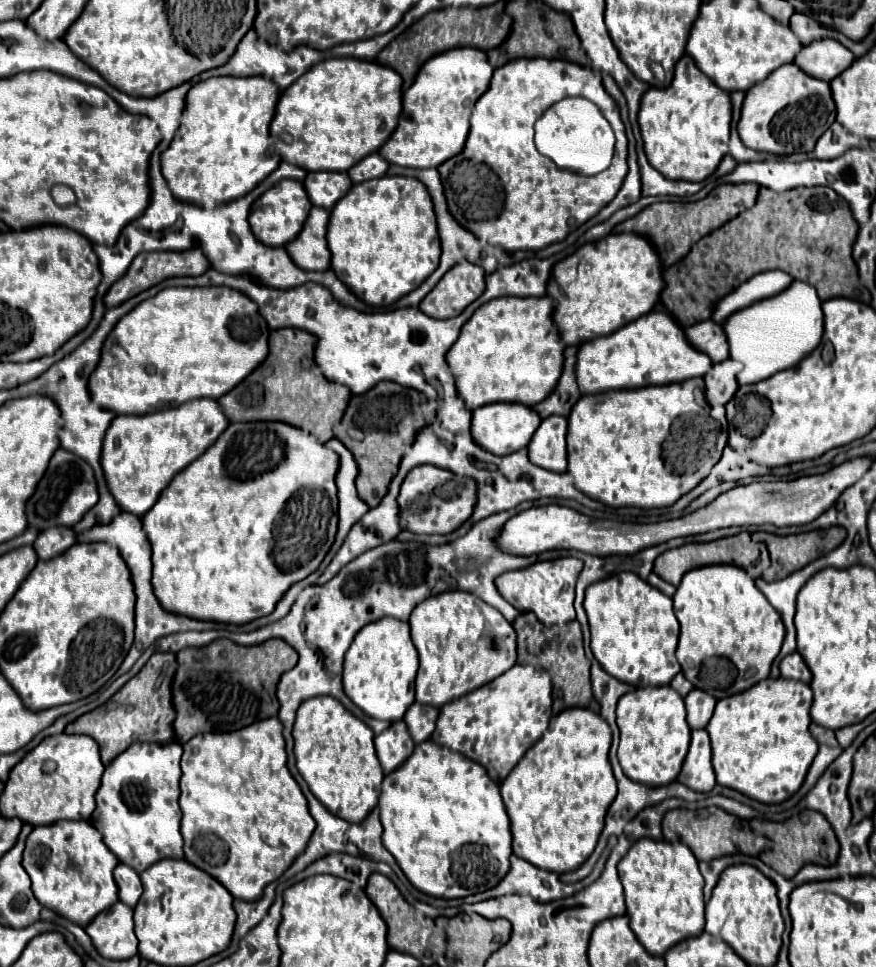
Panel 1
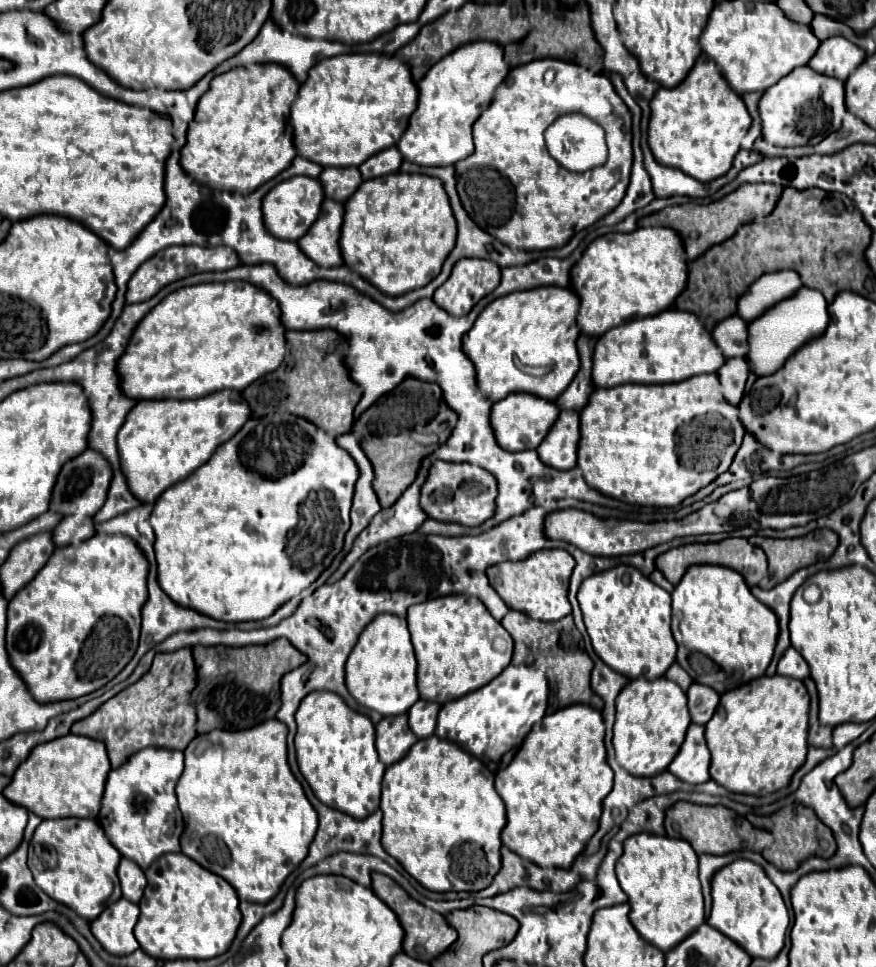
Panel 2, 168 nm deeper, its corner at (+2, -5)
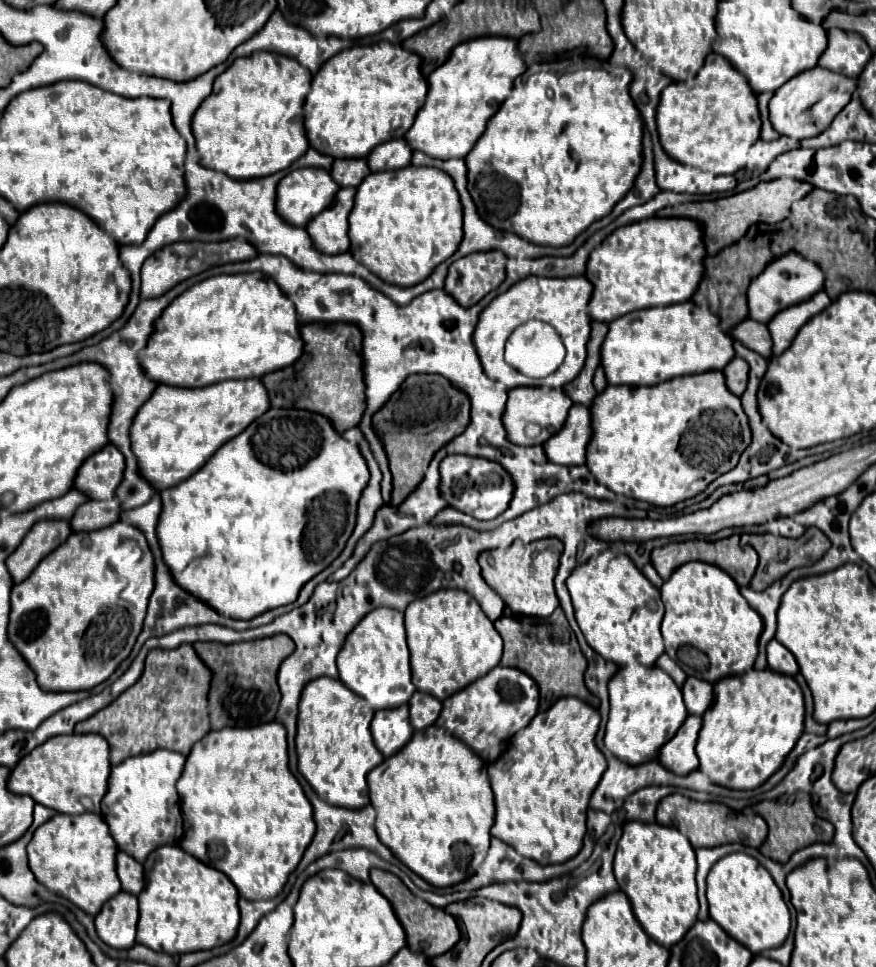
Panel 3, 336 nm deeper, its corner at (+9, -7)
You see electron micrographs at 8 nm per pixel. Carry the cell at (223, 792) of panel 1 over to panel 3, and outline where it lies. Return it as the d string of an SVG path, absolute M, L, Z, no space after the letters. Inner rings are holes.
M278 722L254 728L222 728L204 736L188 754L186 768L178 780L178 794L184 818L184 838L180 846L200 862L222 870L246 900L274 898L284 888L288 874L298 866L316 832L312 804L288 768L286 728Z

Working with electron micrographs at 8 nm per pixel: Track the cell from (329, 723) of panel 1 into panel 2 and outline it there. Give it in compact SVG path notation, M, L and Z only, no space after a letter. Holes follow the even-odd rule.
M311 692L305 696L295 720L297 764L313 794L323 804L333 806L357 820L373 814L379 808L381 778L385 772L385 766L379 762L375 750L373 722L367 716L353 712L333 692Z

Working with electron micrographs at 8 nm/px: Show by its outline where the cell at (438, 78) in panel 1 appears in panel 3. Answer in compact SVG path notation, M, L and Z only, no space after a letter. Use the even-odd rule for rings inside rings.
M488 36L458 44L450 58L430 74L426 102L404 138L414 150L422 150L432 158L464 158L484 134L492 114L510 96L514 80L524 72L526 64L518 42L512 38Z

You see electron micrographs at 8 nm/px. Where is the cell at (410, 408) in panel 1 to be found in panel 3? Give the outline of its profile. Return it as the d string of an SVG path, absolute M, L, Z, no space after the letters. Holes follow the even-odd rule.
M414 374L408 376L398 392L380 408L374 416L374 428L384 440L390 470L394 476L394 490L392 490L392 506L402 504L410 492L422 482L424 464L428 468L434 454L448 444L452 438L460 436L466 426L470 424L470 398L454 388L444 376L440 374Z

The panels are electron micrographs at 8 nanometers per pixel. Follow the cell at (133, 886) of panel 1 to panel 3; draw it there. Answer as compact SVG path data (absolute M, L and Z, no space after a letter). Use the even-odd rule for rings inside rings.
M122 850L116 856L116 864L118 864L118 878L122 882L122 890L130 892L130 894L140 894L144 888L142 864Z

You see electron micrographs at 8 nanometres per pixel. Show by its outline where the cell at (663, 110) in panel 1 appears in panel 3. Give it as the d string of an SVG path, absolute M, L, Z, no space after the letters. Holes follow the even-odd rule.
M708 54L706 64L694 78L674 82L662 92L656 122L660 142L674 160L714 176L742 170L748 164L748 150L760 140L762 130L754 90L720 54Z

